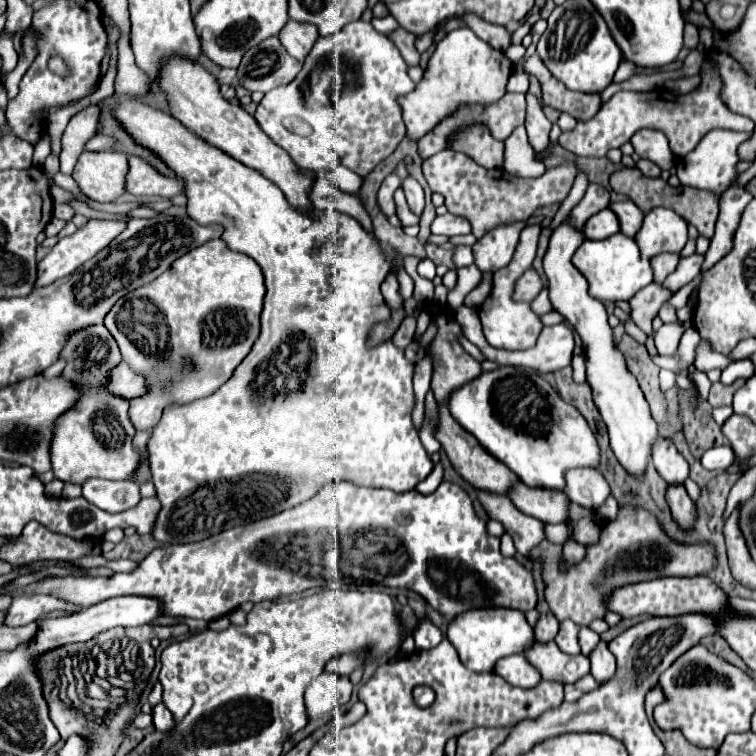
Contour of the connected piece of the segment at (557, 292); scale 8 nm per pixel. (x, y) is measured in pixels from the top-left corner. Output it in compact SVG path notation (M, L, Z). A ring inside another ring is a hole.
M563 222L551 236L549 250L543 258L543 268L549 280L549 300L553 304L553 310L557 310L567 324L579 334L583 340L583 354L585 354L585 366L587 366L587 384L593 392L593 402L597 410L603 416L603 422L607 424L609 438L611 438L611 450L615 452L621 466L635 476L641 476L649 458L651 448L655 444L657 436L657 424L649 412L649 404L635 380L635 376L629 372L625 356L615 348L613 342L613 330L607 324L607 312L601 300L595 300L587 292L587 280L581 276L581 272L571 264L571 256L579 248L579 244L585 240L583 232L577 228L571 228L567 222Z

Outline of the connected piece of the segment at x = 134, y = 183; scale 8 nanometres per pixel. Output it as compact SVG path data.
M131 156L129 158L129 172L125 176L125 190L133 196L163 196L171 198L181 194L183 182L175 176L161 176L153 170L145 160Z

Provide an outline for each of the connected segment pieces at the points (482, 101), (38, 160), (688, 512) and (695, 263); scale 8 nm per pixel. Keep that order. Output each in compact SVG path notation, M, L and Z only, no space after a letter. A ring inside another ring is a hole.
M459 28L449 32L435 46L421 82L415 84L413 92L397 98L403 122L407 126L407 138L413 142L423 138L461 106L487 106L497 102L505 94L511 72L513 62L501 50L493 50L487 42L479 40L473 30Z
M47 132L41 140L39 140L39 144L35 146L35 160L33 160L33 164L43 164L43 160L47 158L47 154L51 152L51 134Z
M667 484L665 500L673 512L673 518L679 522L681 528L691 528L695 522L695 506L689 494L681 484Z
M689 256L689 258L681 258L679 266L673 274L669 274L663 282L663 288L667 288L669 292L677 292L681 286L689 284L693 278L697 278L701 274L701 264L703 264L703 256Z

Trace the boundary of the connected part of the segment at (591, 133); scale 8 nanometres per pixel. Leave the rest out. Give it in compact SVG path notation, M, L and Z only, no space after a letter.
M711 62L703 64L703 82L701 86L687 94L687 96L673 96L667 90L649 90L649 92L617 92L609 102L601 106L595 118L589 122L579 122L575 130L563 132L559 138L559 144L577 154L577 156L591 156L591 158L603 158L611 148L621 148L629 138L643 128L661 130L675 156L683 158L689 154L699 140L713 128L727 128L737 132L751 132L753 120L741 114L733 114L719 98L721 80Z

